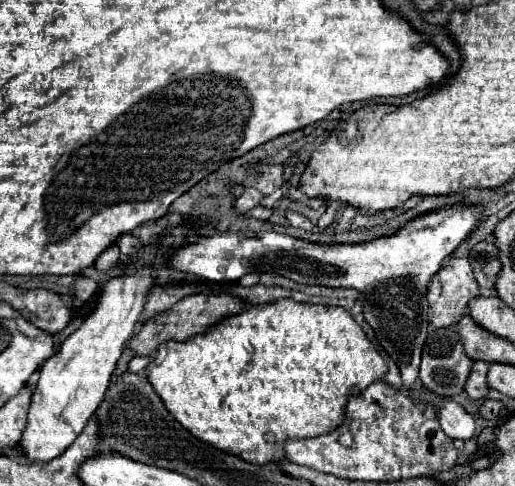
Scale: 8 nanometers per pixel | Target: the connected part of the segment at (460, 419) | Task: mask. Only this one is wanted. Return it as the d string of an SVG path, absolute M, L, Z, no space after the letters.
M452 400L446 402L432 402L436 406L436 416L440 420L440 428L444 430L444 434L452 440L472 440L476 436L476 424L474 418L470 414L466 414L466 410Z

